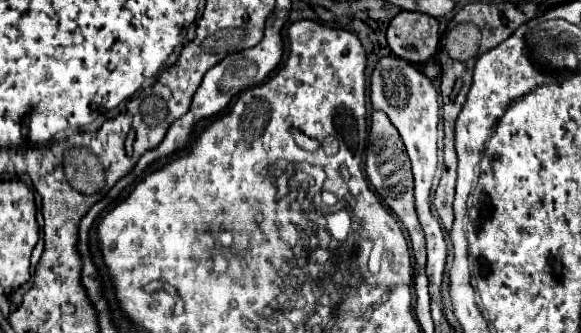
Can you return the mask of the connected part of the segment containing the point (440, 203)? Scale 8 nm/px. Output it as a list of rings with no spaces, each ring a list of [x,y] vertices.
[[[444,151],[446,169],[442,173],[440,185],[434,195],[434,205],[438,211],[438,217],[442,219],[442,225],[446,231],[452,229],[454,223],[454,211],[452,211],[452,199],[454,199],[454,183],[456,183],[456,151]]]

